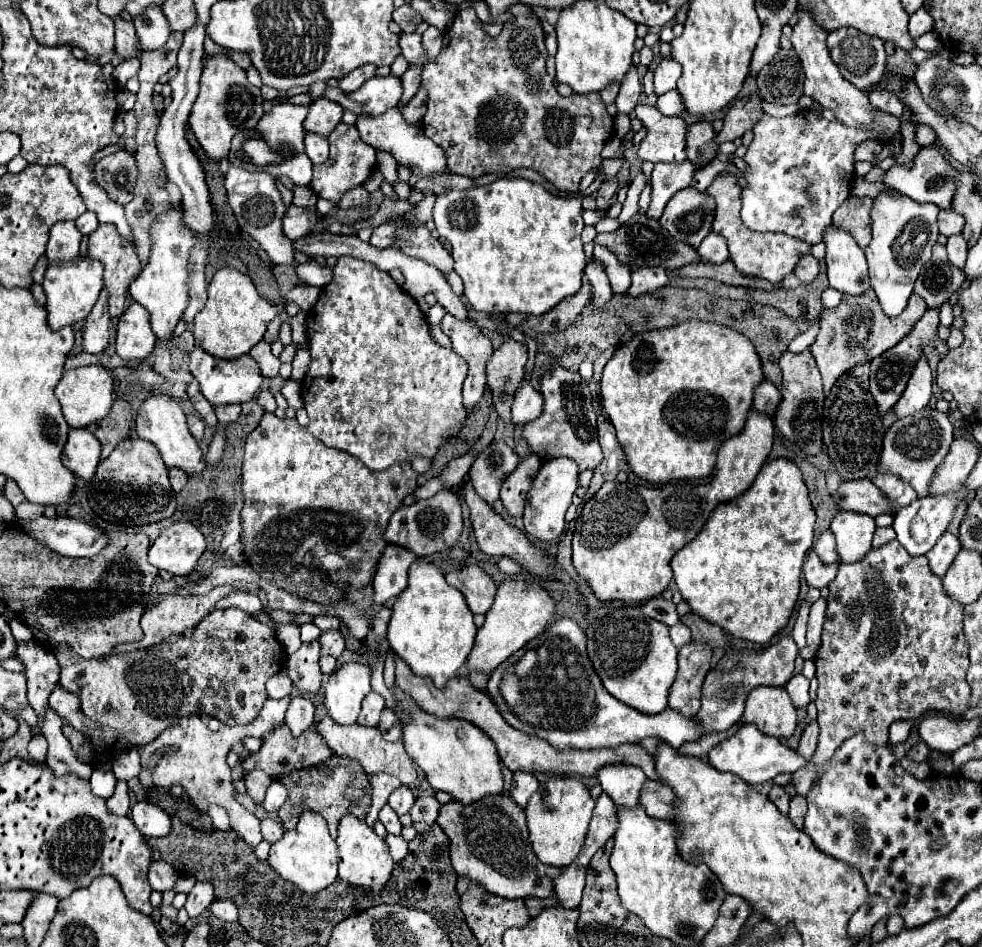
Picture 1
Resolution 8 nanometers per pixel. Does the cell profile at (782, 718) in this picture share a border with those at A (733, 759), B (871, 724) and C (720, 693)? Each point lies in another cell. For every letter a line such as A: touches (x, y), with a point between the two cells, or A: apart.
A: touches (760, 730)
B: apart
C: touches (751, 690)

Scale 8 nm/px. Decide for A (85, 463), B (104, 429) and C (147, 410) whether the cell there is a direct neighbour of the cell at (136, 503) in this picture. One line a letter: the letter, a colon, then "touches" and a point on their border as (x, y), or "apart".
A: touches (95, 471)
B: touches (114, 448)
C: touches (156, 448)

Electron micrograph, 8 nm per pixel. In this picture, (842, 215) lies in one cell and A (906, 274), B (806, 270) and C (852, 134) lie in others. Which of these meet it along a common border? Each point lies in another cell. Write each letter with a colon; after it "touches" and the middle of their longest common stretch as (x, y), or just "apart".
A: touches (870, 225)
B: apart
C: touches (837, 208)

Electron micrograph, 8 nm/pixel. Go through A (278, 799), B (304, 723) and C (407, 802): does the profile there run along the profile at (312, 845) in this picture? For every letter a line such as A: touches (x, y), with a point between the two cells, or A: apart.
A: apart
B: apart
C: apart

